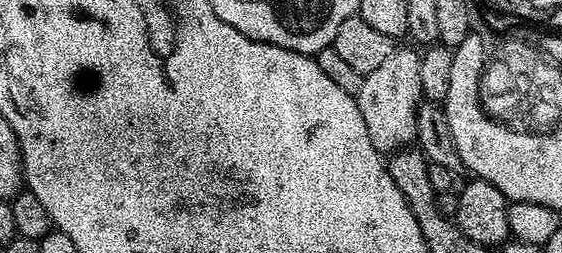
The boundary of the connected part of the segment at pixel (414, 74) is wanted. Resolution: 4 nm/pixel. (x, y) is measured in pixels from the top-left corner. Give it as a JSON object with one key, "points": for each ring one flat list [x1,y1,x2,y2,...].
{"points":[[395,47,392,55,388,55,376,71,363,76,362,86,356,95,360,115,364,115,364,127,368,127,368,139,372,139,383,155,407,148,416,138,416,115,424,98,420,87,422,59,419,50,414,49]]}

